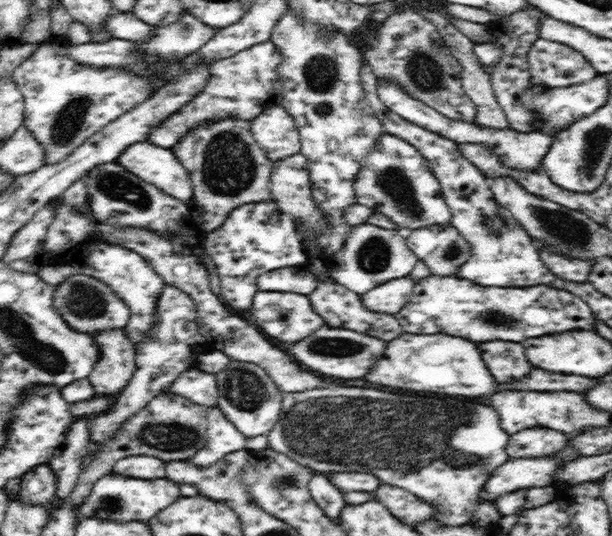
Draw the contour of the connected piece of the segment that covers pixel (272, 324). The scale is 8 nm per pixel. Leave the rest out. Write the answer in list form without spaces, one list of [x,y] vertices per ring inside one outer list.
[[[259,290],[254,297],[251,307],[251,317],[261,327],[261,331],[273,339],[279,339],[283,343],[299,343],[301,339],[307,339],[311,333],[315,333],[319,327],[323,327],[323,319],[313,313],[309,299],[299,293],[266,292]]]

